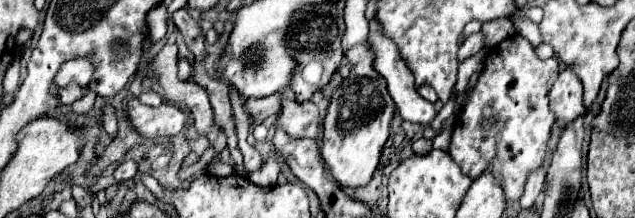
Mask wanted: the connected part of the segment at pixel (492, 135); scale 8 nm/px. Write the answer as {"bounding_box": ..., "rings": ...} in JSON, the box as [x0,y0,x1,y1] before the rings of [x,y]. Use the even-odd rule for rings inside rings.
{"bounding_box":[448,35,556,201],"rings":[[[522,35],[504,39],[488,53],[470,99],[456,119],[448,149],[464,175],[478,179],[484,171],[490,171],[504,189],[506,201],[518,201],[522,197],[528,175],[542,167],[548,155],[554,123],[554,113],[548,107],[548,91],[556,79],[556,57],[542,61]]]}

